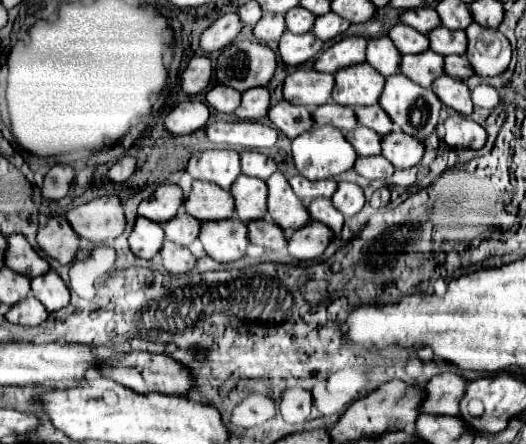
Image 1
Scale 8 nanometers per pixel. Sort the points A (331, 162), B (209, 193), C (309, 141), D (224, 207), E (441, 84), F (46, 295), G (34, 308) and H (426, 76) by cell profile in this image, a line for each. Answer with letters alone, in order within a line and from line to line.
A C
B D
E
F
G
H

